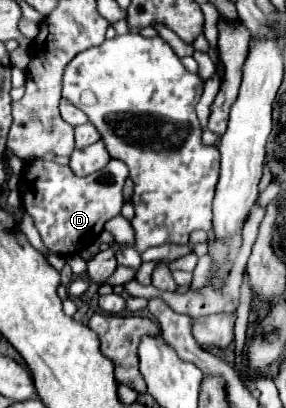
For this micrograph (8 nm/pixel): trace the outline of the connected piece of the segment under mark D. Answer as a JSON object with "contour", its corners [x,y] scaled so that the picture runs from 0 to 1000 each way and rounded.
{"contour":[[[385,392],[357,417],[273,436],[238,407],[196,397],[119,397],[98,402],[70,471],[84,515],[112,529],[126,564],[154,603],[210,627],[245,627],[287,618],[329,598],[364,559],[364,544],[413,529],[434,500],[427,456],[448,436],[448,412],[420,392]]]}

